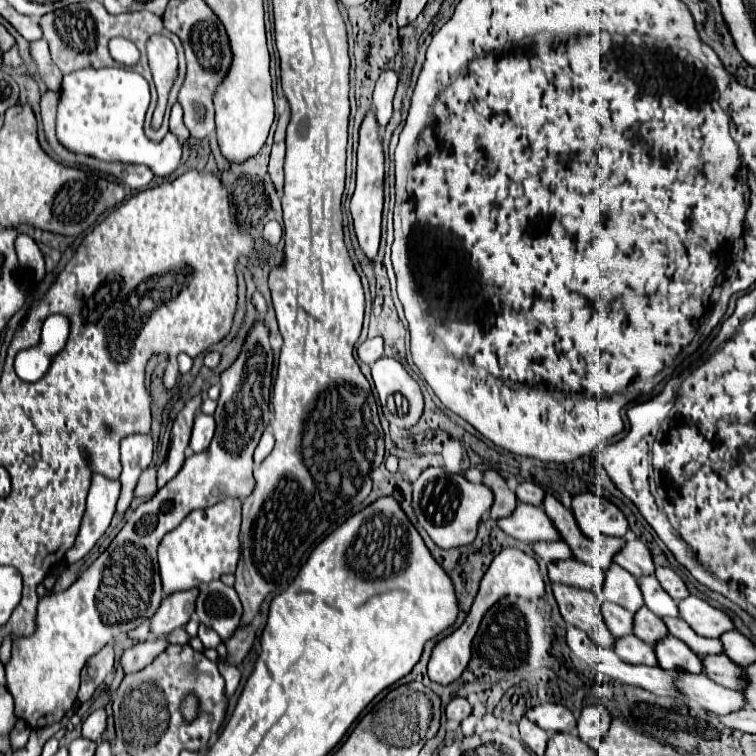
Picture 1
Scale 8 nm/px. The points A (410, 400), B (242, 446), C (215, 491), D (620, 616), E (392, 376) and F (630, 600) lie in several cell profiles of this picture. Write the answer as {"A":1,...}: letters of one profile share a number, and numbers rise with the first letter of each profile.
{"A":1,"B":2,"C":2,"D":3,"E":1,"F":4}

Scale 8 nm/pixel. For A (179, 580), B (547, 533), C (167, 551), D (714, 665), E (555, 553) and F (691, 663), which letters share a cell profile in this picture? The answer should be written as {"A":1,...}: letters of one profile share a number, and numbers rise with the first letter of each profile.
{"A":1,"B":2,"C":1,"D":3,"E":4,"F":5}

